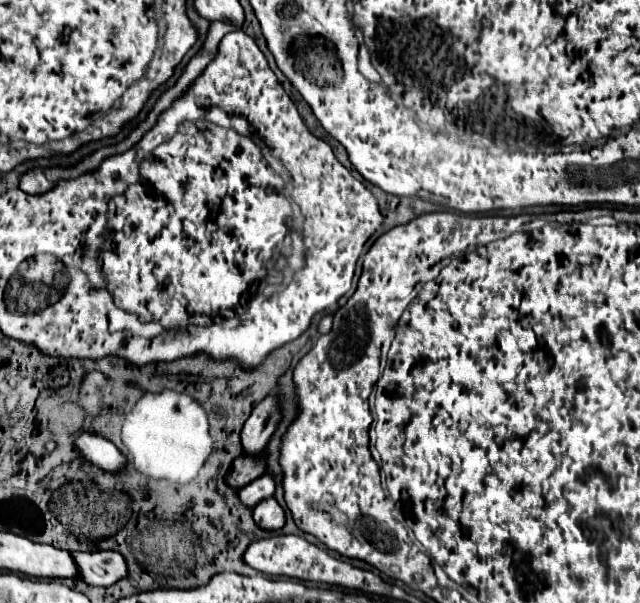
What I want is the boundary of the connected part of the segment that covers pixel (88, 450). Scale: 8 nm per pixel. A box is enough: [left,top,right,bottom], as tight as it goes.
[76,432,124,472]

